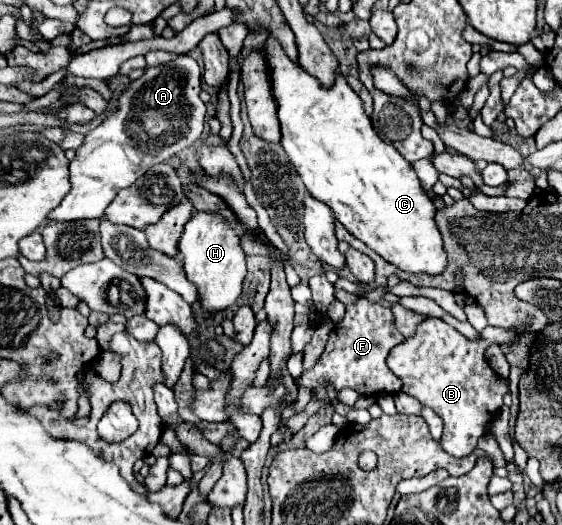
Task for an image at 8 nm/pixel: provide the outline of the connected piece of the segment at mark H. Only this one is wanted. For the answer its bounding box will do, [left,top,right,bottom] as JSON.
[180,212,246,312]

